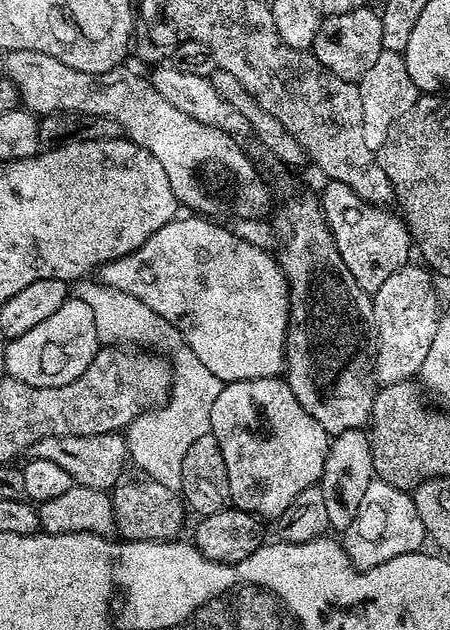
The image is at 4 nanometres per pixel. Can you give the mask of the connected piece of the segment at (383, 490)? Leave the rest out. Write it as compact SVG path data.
M372 480L367 485L358 514L343 532L345 554L359 570L370 570L379 564L387 564L387 560L395 560L395 556L418 553L426 542L423 520L419 520L412 493L380 480Z

